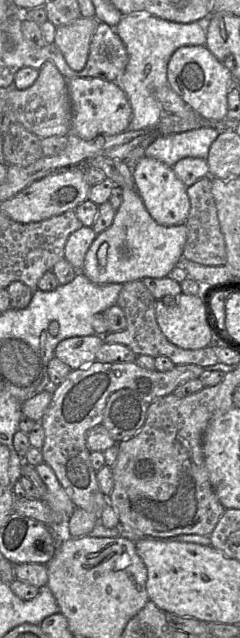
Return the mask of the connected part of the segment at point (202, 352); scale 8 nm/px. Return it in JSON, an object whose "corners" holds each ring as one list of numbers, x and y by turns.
{"corners":[[142,280,124,283,116,304,124,311,127,327,122,331,107,333,104,335,104,342,126,345,137,356,149,355,154,358,165,356,175,365,195,364,206,367,219,362,215,347,212,345,197,350,183,349,165,337,156,320,156,299]]}

